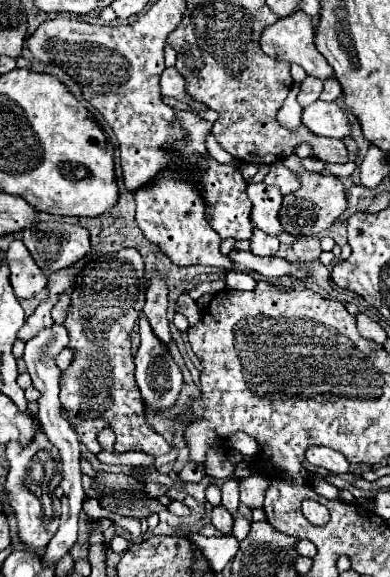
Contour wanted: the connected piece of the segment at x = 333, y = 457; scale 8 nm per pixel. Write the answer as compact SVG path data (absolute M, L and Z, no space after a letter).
M311 448L307 450L307 462L313 464L313 466L319 466L319 468L327 468L329 472L333 474L345 474L349 472L349 460L343 458L343 454L331 450L331 448Z

